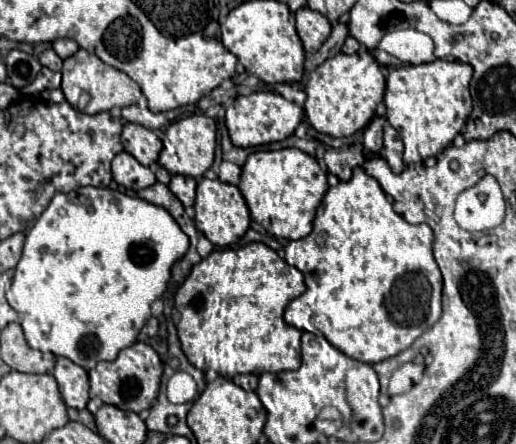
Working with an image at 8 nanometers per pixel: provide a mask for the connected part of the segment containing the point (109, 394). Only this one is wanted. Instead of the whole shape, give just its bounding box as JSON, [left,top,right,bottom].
[88,343,162,413]

